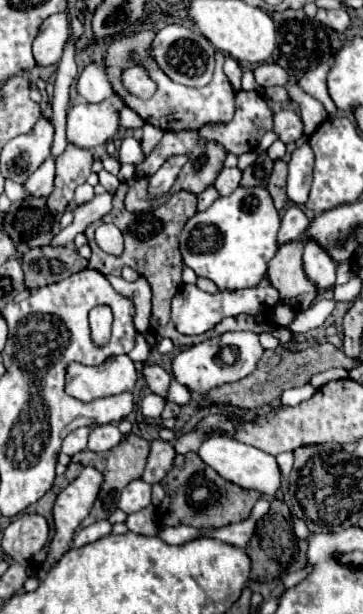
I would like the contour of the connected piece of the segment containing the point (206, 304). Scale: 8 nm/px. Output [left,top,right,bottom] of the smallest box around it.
[171,285,279,335]

